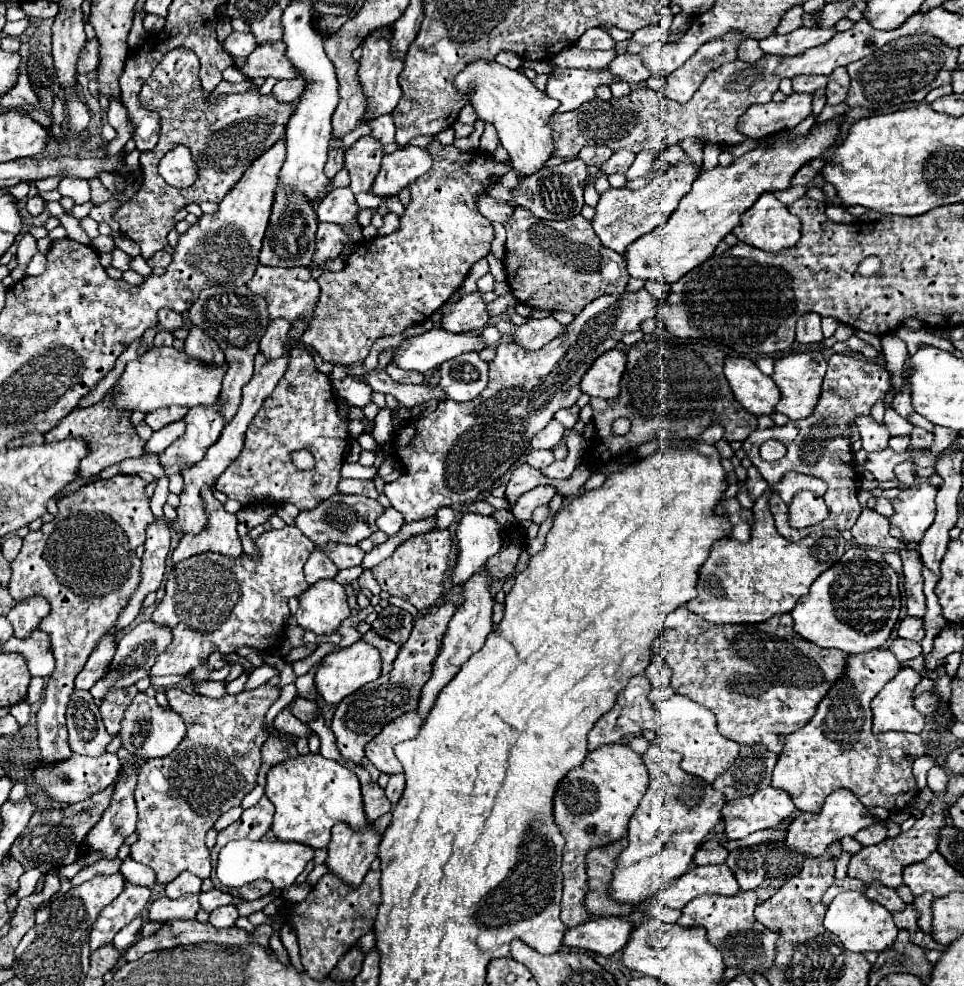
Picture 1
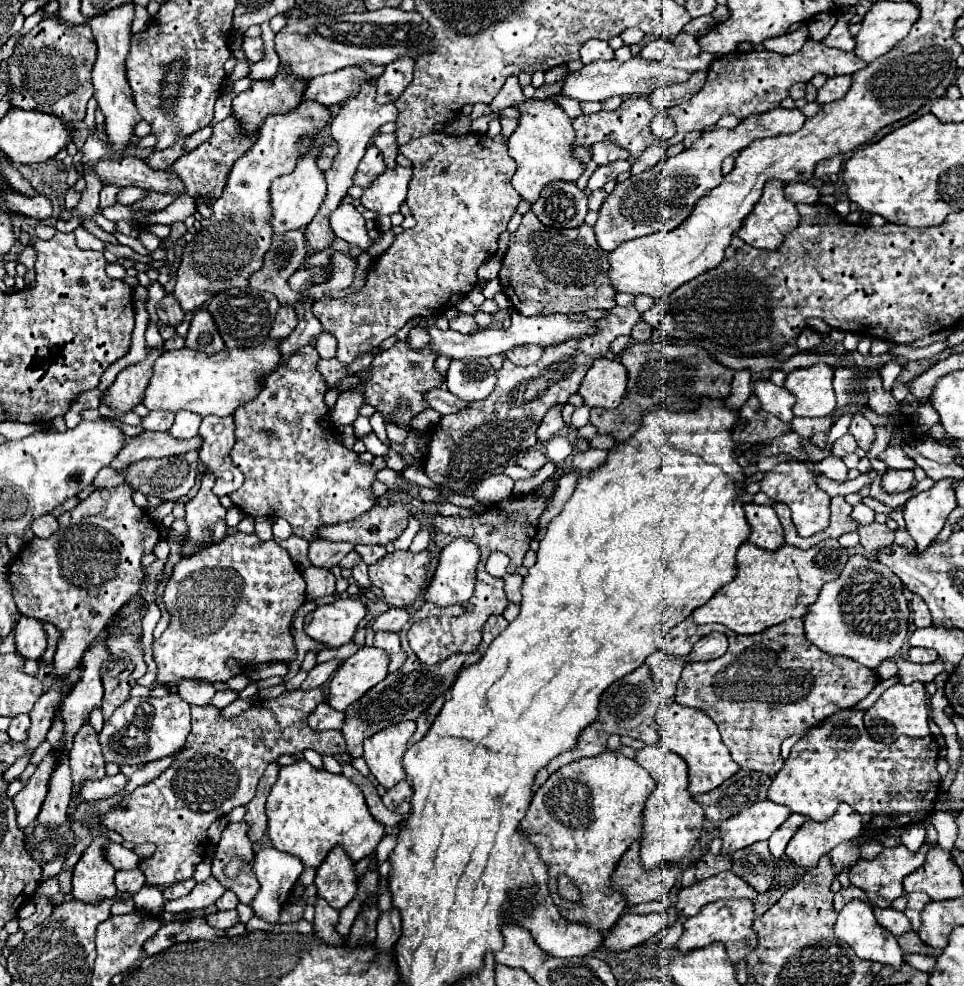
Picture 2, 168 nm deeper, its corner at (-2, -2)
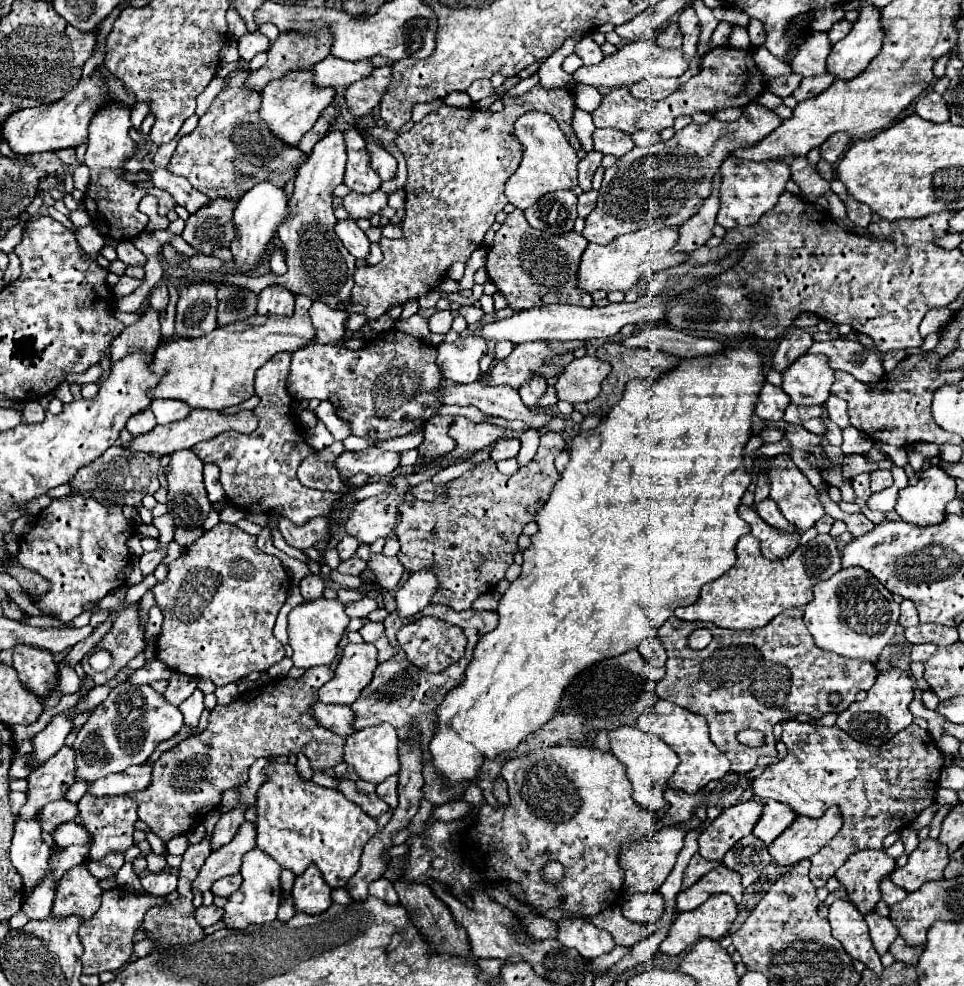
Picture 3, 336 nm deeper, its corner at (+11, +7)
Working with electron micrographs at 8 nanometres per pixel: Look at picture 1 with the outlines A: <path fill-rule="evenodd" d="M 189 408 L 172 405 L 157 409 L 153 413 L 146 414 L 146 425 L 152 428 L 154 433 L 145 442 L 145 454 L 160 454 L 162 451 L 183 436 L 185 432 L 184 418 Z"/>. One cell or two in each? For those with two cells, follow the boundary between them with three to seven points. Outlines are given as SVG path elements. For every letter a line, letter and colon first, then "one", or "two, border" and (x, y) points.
A: two, border (182, 418), (168, 424), (154, 431)

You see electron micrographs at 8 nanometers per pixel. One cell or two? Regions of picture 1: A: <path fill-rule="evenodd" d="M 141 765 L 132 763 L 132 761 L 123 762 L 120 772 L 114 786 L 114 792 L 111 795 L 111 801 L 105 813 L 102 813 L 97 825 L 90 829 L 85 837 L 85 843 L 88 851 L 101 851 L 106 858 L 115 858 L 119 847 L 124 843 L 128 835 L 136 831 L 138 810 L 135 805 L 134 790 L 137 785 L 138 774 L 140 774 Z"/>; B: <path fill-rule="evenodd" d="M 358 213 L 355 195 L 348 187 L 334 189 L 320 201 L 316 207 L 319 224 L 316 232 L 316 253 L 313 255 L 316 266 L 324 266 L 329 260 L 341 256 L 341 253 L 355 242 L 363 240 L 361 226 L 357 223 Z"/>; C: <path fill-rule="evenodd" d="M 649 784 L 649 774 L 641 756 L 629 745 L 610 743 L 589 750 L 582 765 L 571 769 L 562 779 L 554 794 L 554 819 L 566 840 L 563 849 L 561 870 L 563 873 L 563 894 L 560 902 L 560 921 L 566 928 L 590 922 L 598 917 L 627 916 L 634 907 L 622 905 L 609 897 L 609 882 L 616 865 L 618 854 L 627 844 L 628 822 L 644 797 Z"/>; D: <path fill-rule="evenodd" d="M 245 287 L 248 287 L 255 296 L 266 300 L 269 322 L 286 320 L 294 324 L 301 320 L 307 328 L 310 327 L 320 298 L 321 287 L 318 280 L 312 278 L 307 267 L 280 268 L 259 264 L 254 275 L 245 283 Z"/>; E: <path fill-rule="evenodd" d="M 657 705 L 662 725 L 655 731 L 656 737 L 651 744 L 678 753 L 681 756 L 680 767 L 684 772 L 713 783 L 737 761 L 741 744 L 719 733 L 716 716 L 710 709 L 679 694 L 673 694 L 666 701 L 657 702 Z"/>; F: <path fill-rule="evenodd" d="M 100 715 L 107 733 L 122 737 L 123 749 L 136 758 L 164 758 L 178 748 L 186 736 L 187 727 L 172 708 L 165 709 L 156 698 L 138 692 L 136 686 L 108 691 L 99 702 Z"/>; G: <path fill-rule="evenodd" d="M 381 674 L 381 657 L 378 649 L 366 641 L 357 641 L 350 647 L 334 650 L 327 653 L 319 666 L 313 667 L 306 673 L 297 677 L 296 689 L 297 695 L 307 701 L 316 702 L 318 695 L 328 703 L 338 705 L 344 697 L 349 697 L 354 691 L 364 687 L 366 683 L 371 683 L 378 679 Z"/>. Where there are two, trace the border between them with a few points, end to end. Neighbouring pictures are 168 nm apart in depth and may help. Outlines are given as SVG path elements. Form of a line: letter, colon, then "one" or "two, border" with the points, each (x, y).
A: one
B: two, border (319, 222), (326, 221), (339, 224), (354, 242)
C: two, border (625, 837), (594, 846), (585, 855), (587, 891), (583, 900), (583, 907), (592, 918)
D: one
E: one
F: two, border (139, 692), (133, 697), (122, 715), (118, 729), (119, 733)
G: two, border (318, 666), (313, 675), (314, 688), (318, 694)

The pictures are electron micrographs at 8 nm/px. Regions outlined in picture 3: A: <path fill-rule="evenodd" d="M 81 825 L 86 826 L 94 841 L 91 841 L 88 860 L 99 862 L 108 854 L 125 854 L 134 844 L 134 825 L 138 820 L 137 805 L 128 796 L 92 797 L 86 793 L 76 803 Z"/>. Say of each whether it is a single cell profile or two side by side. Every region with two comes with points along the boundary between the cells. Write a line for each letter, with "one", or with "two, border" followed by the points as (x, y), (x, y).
A: one

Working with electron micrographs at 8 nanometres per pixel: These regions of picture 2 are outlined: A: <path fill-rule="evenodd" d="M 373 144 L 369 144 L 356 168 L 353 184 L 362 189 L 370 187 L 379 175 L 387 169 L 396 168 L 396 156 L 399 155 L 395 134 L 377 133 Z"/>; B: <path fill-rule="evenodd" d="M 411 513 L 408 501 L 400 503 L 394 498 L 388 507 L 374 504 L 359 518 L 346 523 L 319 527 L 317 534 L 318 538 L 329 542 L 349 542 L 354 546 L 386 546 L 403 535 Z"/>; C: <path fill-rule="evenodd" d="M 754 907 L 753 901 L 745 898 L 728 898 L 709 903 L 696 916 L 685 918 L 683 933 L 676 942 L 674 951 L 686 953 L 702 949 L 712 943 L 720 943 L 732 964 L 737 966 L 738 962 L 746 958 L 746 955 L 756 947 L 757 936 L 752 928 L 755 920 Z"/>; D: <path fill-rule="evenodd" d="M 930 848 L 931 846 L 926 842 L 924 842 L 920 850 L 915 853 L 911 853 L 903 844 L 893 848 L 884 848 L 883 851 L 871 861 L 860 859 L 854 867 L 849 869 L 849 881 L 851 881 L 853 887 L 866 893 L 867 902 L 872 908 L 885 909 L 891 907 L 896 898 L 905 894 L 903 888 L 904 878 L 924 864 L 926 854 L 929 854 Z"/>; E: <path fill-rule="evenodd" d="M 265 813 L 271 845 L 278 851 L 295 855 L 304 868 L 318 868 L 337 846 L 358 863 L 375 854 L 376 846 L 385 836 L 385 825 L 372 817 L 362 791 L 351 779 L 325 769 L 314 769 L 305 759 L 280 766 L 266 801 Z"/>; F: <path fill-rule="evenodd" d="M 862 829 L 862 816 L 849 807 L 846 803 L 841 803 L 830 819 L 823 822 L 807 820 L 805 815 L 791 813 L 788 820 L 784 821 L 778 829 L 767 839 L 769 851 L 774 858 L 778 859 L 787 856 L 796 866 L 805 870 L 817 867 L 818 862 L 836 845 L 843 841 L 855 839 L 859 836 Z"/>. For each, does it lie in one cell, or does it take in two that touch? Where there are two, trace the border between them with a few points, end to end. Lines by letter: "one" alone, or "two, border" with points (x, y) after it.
A: two, border (372, 144), (379, 151), (383, 163), (387, 167)
B: one
C: one
D: one
E: one
F: two, border (807, 820), (787, 842), (784, 850), (785, 855)

